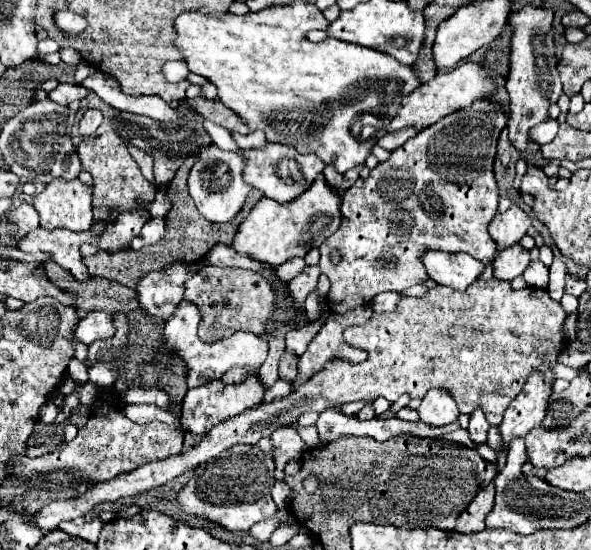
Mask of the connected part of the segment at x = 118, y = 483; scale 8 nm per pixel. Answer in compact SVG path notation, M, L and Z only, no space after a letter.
M479 279L471 287L467 287L467 291L455 291L451 287L437 287L437 289L429 289L429 293L425 297L405 297L405 299L401 299L395 313L381 313L381 315L373 313L373 317L365 325L351 325L343 331L343 337L351 347L357 347L357 349L363 349L369 353L365 363L353 365L353 363L335 359L335 361L327 363L317 375L313 375L307 383L293 383L293 391L289 397L275 399L273 403L247 409L245 413L231 417L231 419L225 419L223 423L215 425L187 453L167 457L163 461L147 463L131 473L117 475L115 479L105 481L105 483L95 483L79 497L51 501L45 509L35 513L35 521L43 529L43 533L49 533L49 531L57 529L63 519L83 517L99 503L109 503L109 501L113 503L121 497L133 497L135 493L143 493L143 491L161 487L161 485L169 483L171 479L179 477L181 473L185 473L187 469L193 469L193 467L217 457L221 451L225 451L237 443L255 445L261 437L271 435L277 427L295 423L297 417L305 411L321 413L333 405L341 405L341 403L349 403L349 401L385 397L387 401L395 403L397 397L403 393L409 393L411 397L423 397L433 387L445 387L453 393L461 413L469 415L475 407L481 407L483 413L487 415L487 421L491 425L499 425L507 405L521 393L525 379L533 369L541 369L545 373L547 385L553 385L555 375L551 373L549 363L555 363L559 351L565 347L565 341L561 337L561 325L563 325L565 315L567 313L561 307L561 303L553 301L545 289L525 287L525 289L517 291L511 287L509 281L499 281L499 279L493 279L493 281Z

